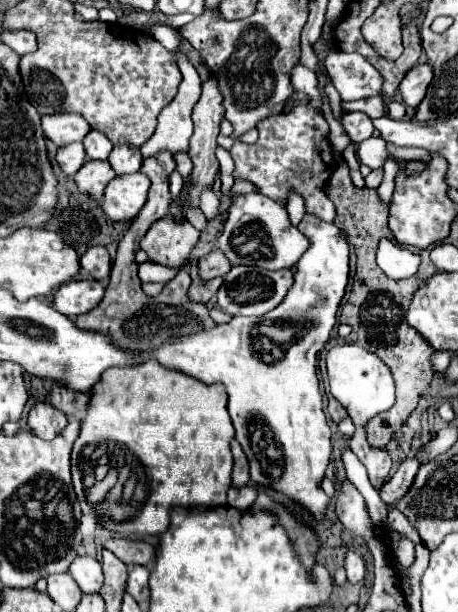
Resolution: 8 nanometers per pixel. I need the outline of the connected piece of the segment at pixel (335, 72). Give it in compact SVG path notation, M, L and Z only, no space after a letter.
M324 24L322 34L328 38L330 44L330 54L326 56L326 70L342 102L380 94L382 76L378 74L378 70L360 54L340 52L332 44L332 24Z

